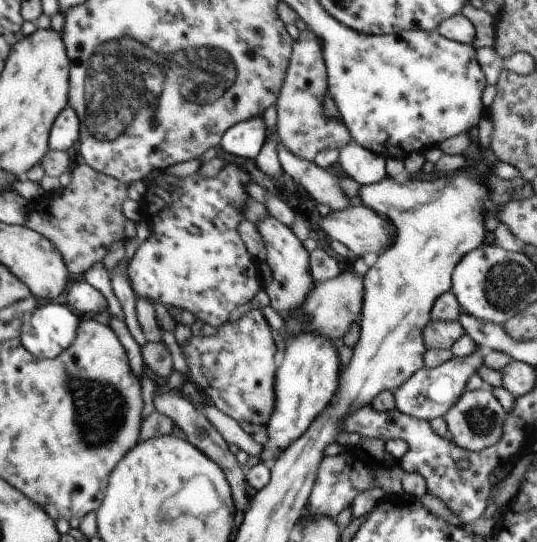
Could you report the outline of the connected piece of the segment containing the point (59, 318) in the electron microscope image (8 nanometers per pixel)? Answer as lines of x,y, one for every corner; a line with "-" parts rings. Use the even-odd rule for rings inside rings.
48,301
48,305
40,302
32,315
26,315
19,338
33,356
38,359
54,359
71,347
78,333
78,317
68,307
60,305
60,301

